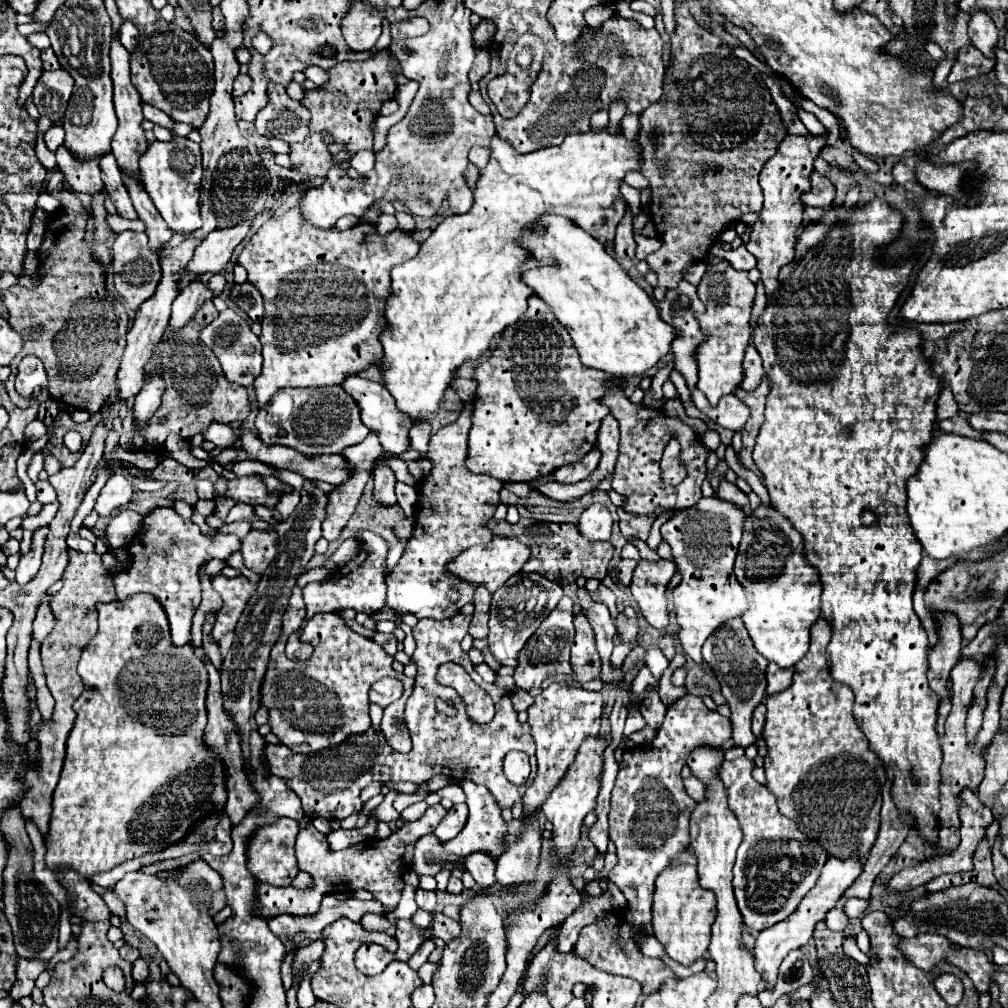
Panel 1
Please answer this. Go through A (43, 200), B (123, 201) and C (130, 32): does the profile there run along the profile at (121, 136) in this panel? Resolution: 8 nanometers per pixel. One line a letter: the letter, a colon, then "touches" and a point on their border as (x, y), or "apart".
A: apart
B: touches (116, 161)
C: touches (121, 42)

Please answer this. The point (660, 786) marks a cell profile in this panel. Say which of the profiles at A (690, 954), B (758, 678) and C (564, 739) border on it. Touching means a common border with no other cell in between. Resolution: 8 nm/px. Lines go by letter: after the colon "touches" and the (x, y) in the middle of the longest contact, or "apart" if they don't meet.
A: touches (654, 888)
B: touches (730, 728)
C: apart

